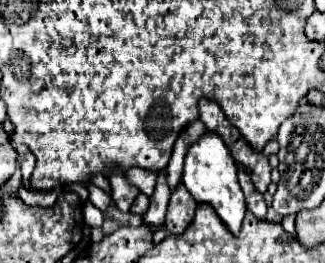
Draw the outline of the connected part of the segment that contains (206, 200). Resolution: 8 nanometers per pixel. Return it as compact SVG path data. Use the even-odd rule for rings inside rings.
M206 132L198 142L190 146L186 160L184 160L182 182L198 204L208 204L216 210L220 220L226 224L226 228L234 236L240 232L240 226L246 214L246 202L238 184L236 164L232 162L232 156L228 154L228 148L224 146L224 142L220 142L220 136Z

